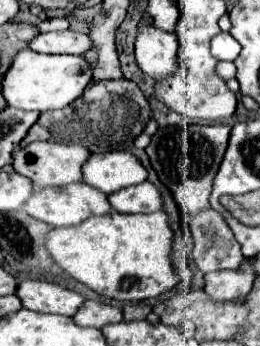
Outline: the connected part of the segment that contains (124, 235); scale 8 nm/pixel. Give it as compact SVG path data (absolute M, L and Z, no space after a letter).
M164 210L154 214L134 214L134 216L112 212L106 214L104 218L88 218L80 226L54 228L48 234L48 252L52 254L54 262L62 270L66 270L72 278L80 280L94 292L116 300L134 302L134 300L156 298L172 290L180 282L180 276L176 276L174 266L170 262L170 256L174 252L174 232L170 228L170 218Z

